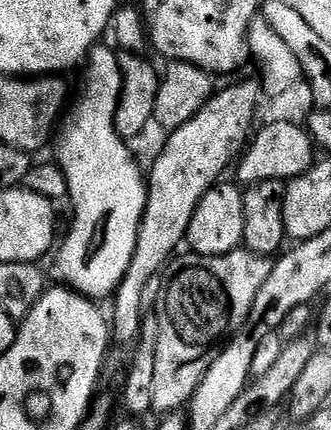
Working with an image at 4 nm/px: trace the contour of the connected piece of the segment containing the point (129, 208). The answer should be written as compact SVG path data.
M104 45L93 46L88 54L86 65L83 67L84 83L81 84L77 94L75 91L54 134L54 147L56 146L54 162L65 174L68 185L66 198L68 202L72 201L72 228L65 240L63 237L59 243L55 254L57 253L58 281L65 282L70 289L77 290L88 298L111 299L130 268L130 260L134 260L138 228L142 224L148 199L148 183L141 163L129 150L129 143L116 131L116 104L122 85L122 62L119 57L116 59L116 54L110 47Z

